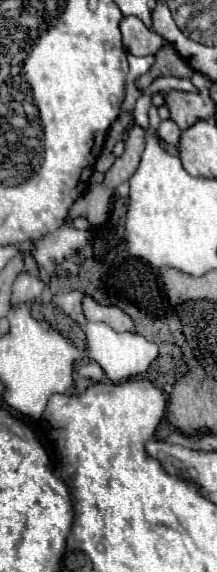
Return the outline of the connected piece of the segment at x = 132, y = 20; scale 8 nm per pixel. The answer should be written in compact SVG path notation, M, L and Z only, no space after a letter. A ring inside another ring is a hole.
M125 17L121 21L121 35L125 49L133 55L147 55L149 51L159 51L161 47L169 45L169 41L165 41L155 31L147 29L137 17Z

